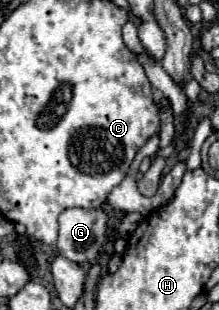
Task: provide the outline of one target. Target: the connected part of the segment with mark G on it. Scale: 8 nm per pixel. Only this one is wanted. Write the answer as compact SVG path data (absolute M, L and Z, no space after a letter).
M66 209L60 215L58 251L74 263L94 263L108 239L108 223L102 209Z

